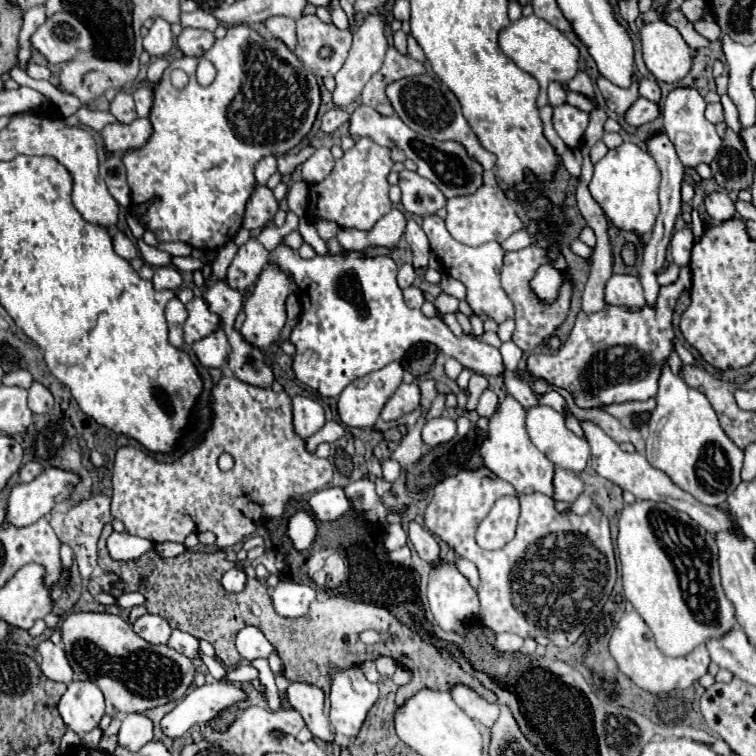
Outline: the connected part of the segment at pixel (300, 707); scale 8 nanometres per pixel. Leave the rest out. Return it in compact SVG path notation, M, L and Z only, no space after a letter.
M292 681L286 693L288 693L288 703L302 715L312 735L324 741L332 741L334 733L324 715L324 691L304 681Z

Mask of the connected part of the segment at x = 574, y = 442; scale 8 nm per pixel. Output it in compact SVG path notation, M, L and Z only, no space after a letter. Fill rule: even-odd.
M548 405L528 407L526 429L532 443L558 467L572 473L580 473L586 467L590 447L566 427L566 421L558 411L548 409Z

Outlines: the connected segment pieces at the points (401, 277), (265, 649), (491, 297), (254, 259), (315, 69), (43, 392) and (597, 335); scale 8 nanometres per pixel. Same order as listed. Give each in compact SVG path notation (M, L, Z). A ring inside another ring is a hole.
M402 265L400 267L400 271L398 271L398 285L402 287L402 289L406 289L406 287L410 287L414 283L414 267L412 265Z
M254 625L244 627L236 635L236 649L248 661L252 661L256 657L268 657L274 651L274 647L266 641L264 633L260 629L256 629Z
M428 215L424 217L424 223L422 223L422 229L430 241L430 247L432 251L442 259L442 267L444 271L462 281L464 287L466 287L466 301L468 305L472 305L472 311L476 315L486 315L490 319L494 319L496 323L502 323L506 319L512 319L515 314L514 307L512 307L512 301L508 299L508 295L504 293L502 285L500 285L500 267L502 267L502 257L504 257L504 251L498 243L490 241L490 243L484 243L480 247L468 247L456 239L452 239L452 235L448 233L446 225L444 225L444 219L440 219L438 215Z
M250 239L248 243L244 243L238 249L238 253L228 269L226 283L232 289L246 291L258 279L258 275L262 273L266 263L268 263L268 251L256 239Z
M304 15L298 19L298 59L316 77L334 77L352 45L350 29L338 29L334 23L324 23L318 15Z
M34 381L28 389L28 407L32 413L48 413L54 407L54 397L42 383Z
M688 267L680 269L678 281L660 287L656 305L628 309L626 305L606 305L598 313L580 311L568 341L556 353L536 353L528 357L528 371L554 387L568 389L580 407L602 407L622 401L648 401L656 397L660 369L674 351L672 313L678 295L692 283Z

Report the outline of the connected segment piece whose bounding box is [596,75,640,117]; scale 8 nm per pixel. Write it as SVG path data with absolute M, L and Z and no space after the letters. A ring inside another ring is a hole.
M598 75L596 81L596 89L600 93L600 99L604 101L604 105L612 111L618 113L620 117L624 117L624 113L632 107L632 103L638 99L638 77L632 77L632 85L628 89L620 89L618 85L612 85L606 77Z

